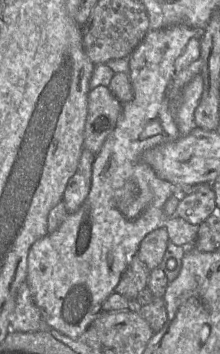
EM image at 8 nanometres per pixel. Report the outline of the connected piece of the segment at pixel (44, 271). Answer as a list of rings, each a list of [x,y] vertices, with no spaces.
[[[172,25],[151,30],[128,57],[129,78],[133,99],[122,105],[118,122],[105,140],[93,163],[92,184],[89,194],[75,213],[69,214],[59,228],[37,240],[30,248],[27,264],[27,283],[42,319],[53,329],[70,338],[78,338],[102,312],[104,301],[115,292],[130,259],[137,255],[146,235],[165,228],[170,242],[191,247],[198,236],[199,225],[181,217],[164,214],[165,202],[178,192],[178,187],[162,178],[141,160],[142,154],[157,145],[180,137],[173,116],[173,100],[197,74],[201,73],[201,37],[203,31],[187,25]]]

